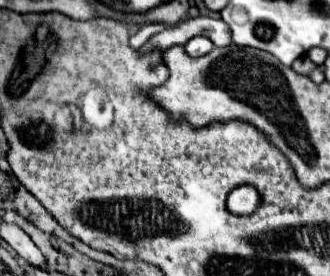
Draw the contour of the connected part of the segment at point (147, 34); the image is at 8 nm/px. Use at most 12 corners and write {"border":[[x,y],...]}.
{"border":[[163,23],[143,26],[130,37],[139,49],[150,37],[169,28]]}

